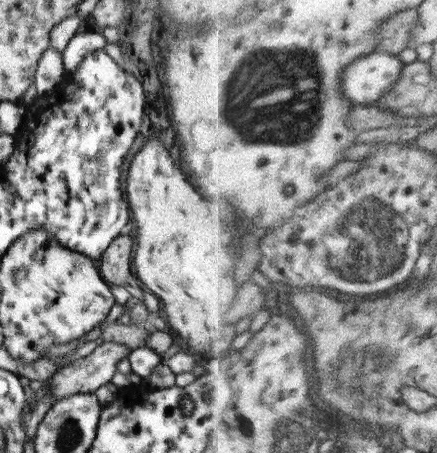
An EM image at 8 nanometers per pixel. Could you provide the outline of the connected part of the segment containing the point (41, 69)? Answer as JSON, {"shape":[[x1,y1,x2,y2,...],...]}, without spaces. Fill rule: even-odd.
{"shape":[[48,46,37,61,33,77,36,94,46,94,56,90,63,79,63,57,61,51]]}

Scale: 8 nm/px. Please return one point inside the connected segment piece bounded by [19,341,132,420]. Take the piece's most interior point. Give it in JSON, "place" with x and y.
{"place":[85,374]}

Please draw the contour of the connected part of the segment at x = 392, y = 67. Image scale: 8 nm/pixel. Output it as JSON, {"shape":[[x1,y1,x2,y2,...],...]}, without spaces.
{"shape":[[373,52,355,59,341,73,341,92,344,98,357,105,373,104,401,80,405,64,397,54]]}

